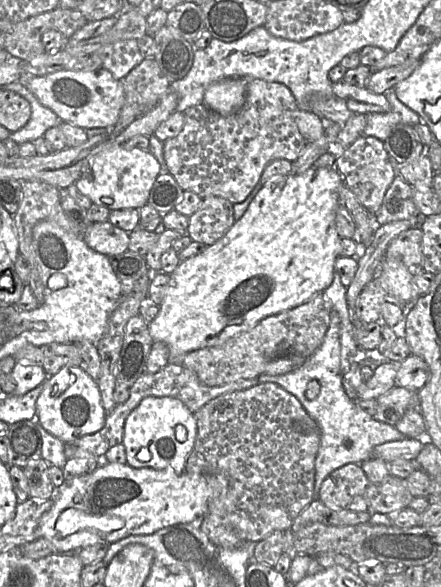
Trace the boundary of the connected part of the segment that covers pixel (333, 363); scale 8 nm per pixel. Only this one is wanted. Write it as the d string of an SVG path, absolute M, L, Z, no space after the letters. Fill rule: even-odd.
M331 310L329 327L323 343L301 367L283 375L262 374L257 377L259 384L274 383L294 395L320 428L321 440L315 463L315 499L318 499L324 479L333 471L349 463L361 464L372 458L376 446L406 438L396 426L374 419L359 408L356 401L347 396L343 388L340 368L340 327L341 320L338 313ZM314 380L319 383L320 390L316 398L310 400L305 392L309 382Z

